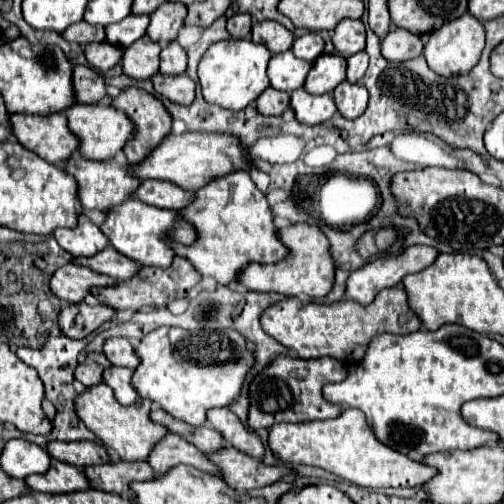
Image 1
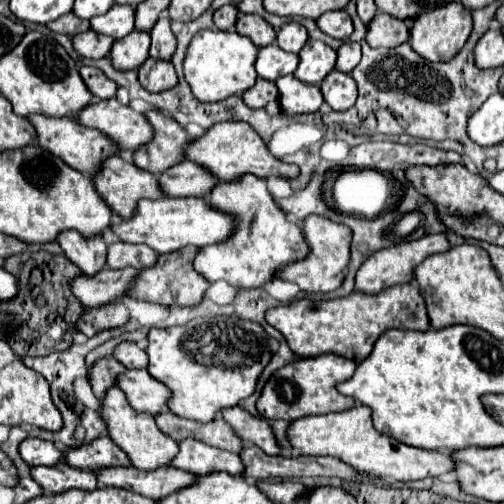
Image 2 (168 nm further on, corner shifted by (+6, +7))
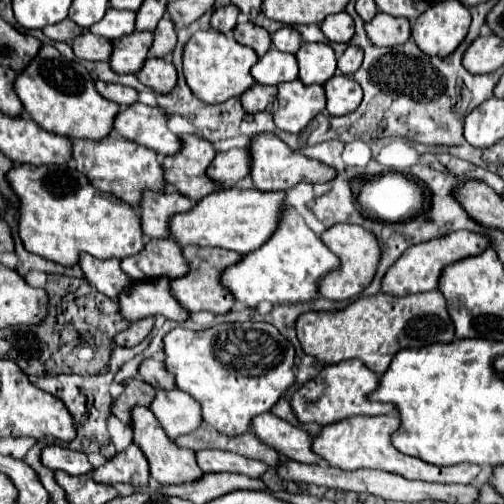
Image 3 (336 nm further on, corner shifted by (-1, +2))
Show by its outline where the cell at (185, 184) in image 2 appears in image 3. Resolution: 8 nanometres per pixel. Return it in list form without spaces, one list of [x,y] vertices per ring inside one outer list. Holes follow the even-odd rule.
[[[229,149],[227,153],[217,153],[205,173],[219,189],[235,187],[237,181],[247,177],[247,149]]]

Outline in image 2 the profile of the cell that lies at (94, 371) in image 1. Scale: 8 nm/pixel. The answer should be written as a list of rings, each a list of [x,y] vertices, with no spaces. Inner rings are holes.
[[[112,356],[102,358],[94,364],[94,368],[90,372],[90,386],[98,400],[104,398],[104,392],[116,384],[116,376],[120,376],[120,372],[124,372],[124,370],[126,368]]]

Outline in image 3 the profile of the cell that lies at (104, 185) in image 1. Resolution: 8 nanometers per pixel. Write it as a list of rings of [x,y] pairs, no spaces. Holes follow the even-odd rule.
[[[145,189],[141,195],[139,211],[141,211],[141,229],[149,237],[167,237],[167,221],[175,213],[183,213],[191,207],[189,197],[173,191],[155,193]]]

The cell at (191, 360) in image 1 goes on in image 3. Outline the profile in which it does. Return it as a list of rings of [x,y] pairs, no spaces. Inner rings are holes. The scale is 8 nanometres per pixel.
[[[245,321],[245,323],[223,323],[205,331],[189,331],[175,327],[163,339],[165,347],[165,369],[175,377],[177,389],[189,393],[201,405],[203,423],[217,429],[223,435],[241,435],[249,429],[255,415],[269,411],[283,391],[295,381],[291,371],[295,349],[293,345],[267,321]]]

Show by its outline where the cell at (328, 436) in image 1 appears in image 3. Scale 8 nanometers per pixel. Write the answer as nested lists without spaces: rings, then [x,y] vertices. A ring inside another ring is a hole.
[[[373,415],[373,417],[351,417],[331,425],[325,425],[319,435],[313,439],[313,453],[319,455],[325,463],[339,469],[379,469],[387,473],[397,473],[405,479],[421,479],[433,483],[473,483],[477,473],[481,471],[479,465],[460,463],[451,465],[447,469],[425,463],[417,457],[403,455],[391,445],[391,433],[399,427],[399,415]]]

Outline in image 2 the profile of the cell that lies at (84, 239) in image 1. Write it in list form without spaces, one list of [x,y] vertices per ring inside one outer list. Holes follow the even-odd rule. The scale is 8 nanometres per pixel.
[[[66,230],[58,236],[58,244],[62,246],[66,258],[90,278],[106,266],[106,244],[102,236],[82,238],[74,230]]]

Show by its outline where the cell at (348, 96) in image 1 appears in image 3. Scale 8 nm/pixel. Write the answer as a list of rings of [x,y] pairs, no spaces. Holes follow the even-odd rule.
[[[337,73],[325,83],[325,93],[327,93],[327,111],[335,117],[355,111],[363,99],[359,83],[353,77],[341,73]]]

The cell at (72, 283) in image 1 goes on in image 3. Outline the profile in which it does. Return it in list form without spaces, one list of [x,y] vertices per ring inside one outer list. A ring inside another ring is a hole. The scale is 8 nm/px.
[[[151,279],[151,281],[137,281],[129,289],[125,289],[119,297],[119,313],[127,321],[137,321],[147,315],[165,315],[173,321],[185,321],[187,311],[175,301],[169,291],[169,279]]]

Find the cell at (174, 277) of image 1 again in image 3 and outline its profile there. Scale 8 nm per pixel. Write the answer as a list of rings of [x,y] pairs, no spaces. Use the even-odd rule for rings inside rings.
[[[187,247],[183,249],[183,257],[189,263],[189,271],[183,277],[171,279],[171,293],[173,297],[181,303],[183,309],[189,309],[189,313],[193,311],[211,311],[211,313],[227,313],[235,299],[231,297],[231,293],[227,293],[227,289],[219,283],[219,275],[227,265],[233,265],[235,261],[241,259],[239,253],[229,251],[229,249],[219,249],[219,247],[211,247],[211,249],[199,249],[199,247]]]

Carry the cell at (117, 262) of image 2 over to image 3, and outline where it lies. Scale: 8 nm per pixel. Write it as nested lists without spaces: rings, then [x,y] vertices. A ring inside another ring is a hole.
[[[151,239],[137,255],[121,259],[121,269],[133,281],[147,281],[155,277],[175,279],[187,273],[187,261],[183,261],[181,249],[175,241]]]

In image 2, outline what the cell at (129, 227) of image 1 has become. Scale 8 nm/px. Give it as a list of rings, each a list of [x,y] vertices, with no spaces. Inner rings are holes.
[[[164,196],[160,200],[140,200],[138,210],[134,218],[120,220],[112,226],[112,232],[132,244],[148,244],[158,254],[174,252],[184,246],[208,246],[208,244],[220,244],[228,240],[232,230],[236,228],[234,216],[222,214],[216,208],[212,208],[204,198],[170,198]]]

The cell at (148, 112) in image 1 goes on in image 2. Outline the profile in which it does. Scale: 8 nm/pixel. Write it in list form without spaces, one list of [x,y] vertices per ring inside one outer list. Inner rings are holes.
[[[148,112],[146,118],[154,126],[154,138],[134,152],[134,164],[150,174],[160,174],[180,162],[184,162],[184,148],[194,138],[172,118],[162,112]]]

